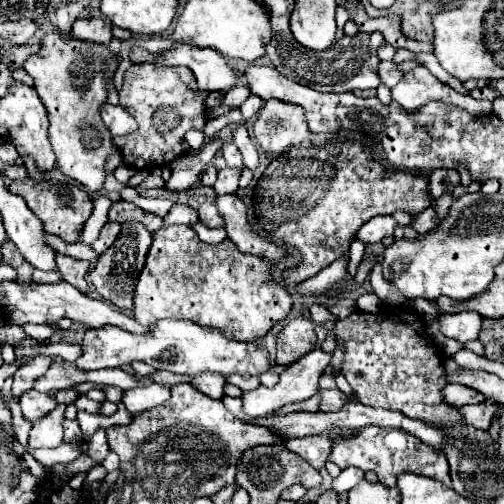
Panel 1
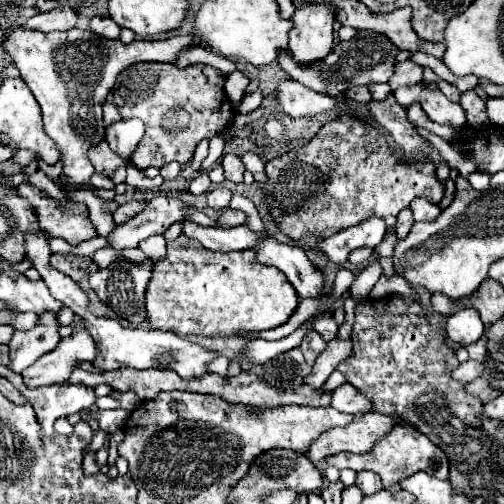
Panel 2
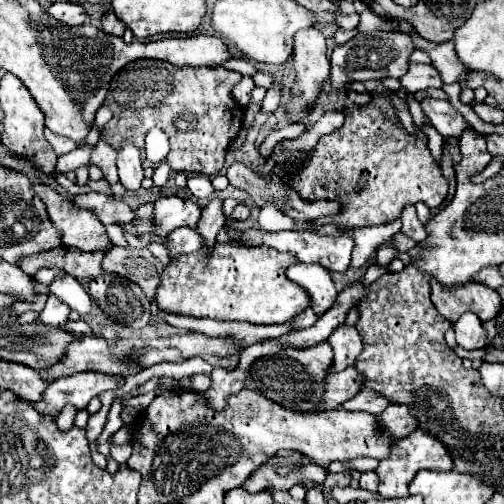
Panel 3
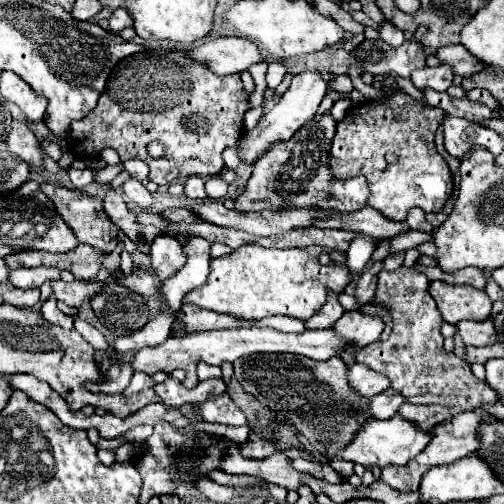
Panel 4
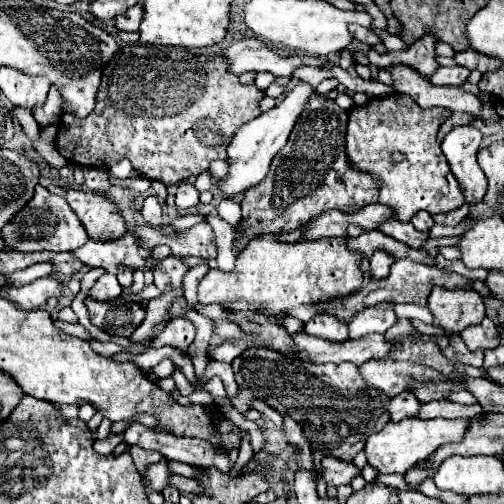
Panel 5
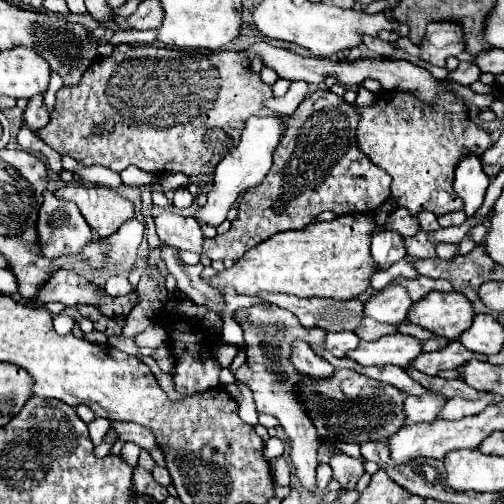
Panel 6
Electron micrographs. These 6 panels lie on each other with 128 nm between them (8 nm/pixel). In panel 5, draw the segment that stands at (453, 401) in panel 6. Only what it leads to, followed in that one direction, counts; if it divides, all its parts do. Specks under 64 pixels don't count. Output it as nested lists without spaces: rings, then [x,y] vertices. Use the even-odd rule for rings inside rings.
[[[432,400],[428,404],[422,404],[420,418],[474,418],[482,412],[484,410],[480,408],[480,404],[464,406],[448,400]]]

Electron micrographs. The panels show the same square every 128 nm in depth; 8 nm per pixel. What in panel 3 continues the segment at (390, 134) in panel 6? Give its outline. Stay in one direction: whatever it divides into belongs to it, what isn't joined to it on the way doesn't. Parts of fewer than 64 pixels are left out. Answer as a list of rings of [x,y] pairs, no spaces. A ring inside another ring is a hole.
[[[386,106],[346,108],[344,126],[322,136],[310,154],[310,162],[296,176],[288,176],[284,182],[298,190],[306,200],[324,198],[340,202],[340,214],[314,220],[314,224],[336,224],[344,230],[398,220],[408,204],[424,202],[426,206],[436,208],[448,194],[448,180],[442,176],[440,164],[432,158],[428,138],[422,128],[408,134],[402,126],[390,120]],[[362,174],[368,176],[368,182],[360,192],[356,192],[356,182]]]

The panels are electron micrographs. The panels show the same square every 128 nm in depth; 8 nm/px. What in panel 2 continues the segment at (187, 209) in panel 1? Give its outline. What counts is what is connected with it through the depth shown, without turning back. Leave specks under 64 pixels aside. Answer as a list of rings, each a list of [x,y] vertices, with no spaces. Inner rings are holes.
[[[164,235],[151,236],[142,240],[138,248],[142,250],[153,263],[164,260],[167,255]]]

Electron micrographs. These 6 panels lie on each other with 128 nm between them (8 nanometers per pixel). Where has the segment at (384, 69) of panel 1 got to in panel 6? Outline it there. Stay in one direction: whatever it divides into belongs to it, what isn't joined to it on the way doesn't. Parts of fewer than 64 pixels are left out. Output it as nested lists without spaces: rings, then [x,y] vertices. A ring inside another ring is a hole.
[[[460,62],[460,66],[454,70],[454,72],[450,72],[450,80],[454,80],[454,82],[458,82],[458,84],[462,84],[462,86],[470,86],[472,82],[476,82],[478,78],[480,78],[480,68],[476,66],[476,64],[470,64],[470,62]]]

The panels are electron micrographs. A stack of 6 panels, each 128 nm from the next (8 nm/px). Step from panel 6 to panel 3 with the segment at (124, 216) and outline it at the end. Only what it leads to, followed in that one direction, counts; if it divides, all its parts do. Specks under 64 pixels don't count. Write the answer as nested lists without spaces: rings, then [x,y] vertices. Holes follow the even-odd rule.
[[[34,184],[36,194],[48,208],[50,220],[62,232],[62,240],[66,246],[80,248],[82,252],[106,250],[110,240],[104,224],[92,210],[76,208],[68,196],[58,194],[54,188],[44,184]]]

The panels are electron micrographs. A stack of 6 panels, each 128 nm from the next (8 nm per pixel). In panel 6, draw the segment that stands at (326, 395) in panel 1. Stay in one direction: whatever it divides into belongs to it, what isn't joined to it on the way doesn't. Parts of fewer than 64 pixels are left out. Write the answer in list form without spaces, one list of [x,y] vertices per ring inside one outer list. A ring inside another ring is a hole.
[[[422,394],[422,396],[408,396],[404,402],[406,410],[406,424],[414,422],[432,422],[440,416],[440,408],[444,408],[446,398],[442,394]]]

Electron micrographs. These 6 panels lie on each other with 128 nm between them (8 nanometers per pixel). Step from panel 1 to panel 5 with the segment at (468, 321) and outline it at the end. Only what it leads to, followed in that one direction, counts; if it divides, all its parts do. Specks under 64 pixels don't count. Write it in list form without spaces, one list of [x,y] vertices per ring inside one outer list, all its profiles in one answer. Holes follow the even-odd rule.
[[[484,318],[476,326],[468,326],[462,330],[462,340],[470,350],[486,350],[486,348],[496,348],[500,344],[498,330],[490,318]]]

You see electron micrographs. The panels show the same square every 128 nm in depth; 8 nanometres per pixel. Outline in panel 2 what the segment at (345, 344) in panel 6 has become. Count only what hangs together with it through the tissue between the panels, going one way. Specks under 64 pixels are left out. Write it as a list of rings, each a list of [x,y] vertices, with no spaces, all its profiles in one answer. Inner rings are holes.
[[[262,240],[256,244],[256,258],[266,266],[276,266],[296,288],[300,298],[322,298],[324,296],[324,276],[316,268],[302,248],[292,248],[290,244],[276,240]]]

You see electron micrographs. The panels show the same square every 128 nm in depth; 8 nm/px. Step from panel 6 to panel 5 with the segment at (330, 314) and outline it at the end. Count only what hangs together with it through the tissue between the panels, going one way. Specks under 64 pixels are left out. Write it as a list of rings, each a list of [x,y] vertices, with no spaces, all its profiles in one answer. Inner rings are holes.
[[[396,260],[392,264],[392,270],[390,270],[390,276],[386,276],[384,280],[376,280],[376,282],[368,282],[364,284],[358,292],[350,294],[348,298],[332,298],[332,300],[326,300],[322,304],[328,304],[326,308],[326,314],[332,314],[336,316],[342,324],[346,324],[348,320],[352,320],[352,316],[368,306],[376,306],[380,302],[400,302],[400,304],[418,304],[418,306],[426,306],[426,300],[428,300],[428,294],[434,286],[442,286],[446,290],[454,290],[454,288],[468,288],[470,286],[470,280],[456,274],[456,272],[446,272],[446,270],[440,270],[440,268],[432,268],[432,266],[426,266],[426,264],[416,264],[412,260]]]

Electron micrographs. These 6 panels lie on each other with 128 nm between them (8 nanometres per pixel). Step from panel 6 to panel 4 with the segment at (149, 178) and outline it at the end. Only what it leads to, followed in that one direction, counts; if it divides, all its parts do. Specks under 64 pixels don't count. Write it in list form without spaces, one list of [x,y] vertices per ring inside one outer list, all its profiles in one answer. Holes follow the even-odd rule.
[[[122,164],[117,165],[107,165],[106,167],[100,169],[96,174],[96,182],[98,184],[103,183],[110,183],[120,172],[124,170],[124,167]]]

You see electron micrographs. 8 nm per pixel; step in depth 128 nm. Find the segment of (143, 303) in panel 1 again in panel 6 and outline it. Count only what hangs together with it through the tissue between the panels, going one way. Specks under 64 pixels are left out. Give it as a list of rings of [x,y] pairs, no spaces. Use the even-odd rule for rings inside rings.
[[[346,214],[346,216],[338,216],[332,222],[312,222],[302,230],[278,232],[270,240],[248,250],[230,270],[220,272],[210,282],[216,286],[230,284],[236,288],[236,292],[250,294],[250,296],[256,296],[260,290],[268,290],[268,292],[294,294],[298,298],[316,296],[316,298],[332,298],[332,300],[352,300],[358,298],[362,292],[366,292],[372,274],[380,270],[376,268],[376,262],[372,260],[370,254],[370,238],[374,228],[376,228],[374,214]],[[300,238],[316,238],[316,242],[300,242]]]

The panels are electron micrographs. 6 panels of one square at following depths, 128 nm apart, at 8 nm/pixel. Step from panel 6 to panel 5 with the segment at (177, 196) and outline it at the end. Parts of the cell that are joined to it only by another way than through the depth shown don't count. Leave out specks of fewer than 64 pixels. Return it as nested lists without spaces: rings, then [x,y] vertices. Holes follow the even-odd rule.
[[[182,182],[176,190],[176,206],[178,208],[192,208],[198,204],[198,190],[190,182]]]

